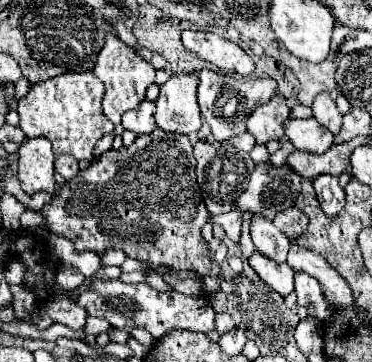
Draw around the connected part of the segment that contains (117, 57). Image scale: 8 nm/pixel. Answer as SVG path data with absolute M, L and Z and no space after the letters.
M108 34L104 48L100 50L94 70L92 70L104 84L106 92L102 98L102 112L104 116L112 122L112 124L120 124L120 118L126 110L134 110L136 106L140 106L140 102L146 96L148 86L154 82L154 66L144 62L130 46L126 46L120 38L116 38L114 34Z

